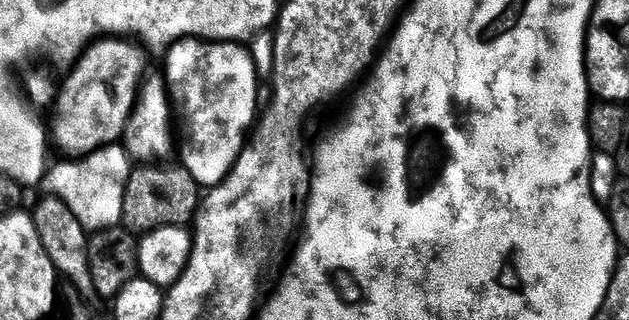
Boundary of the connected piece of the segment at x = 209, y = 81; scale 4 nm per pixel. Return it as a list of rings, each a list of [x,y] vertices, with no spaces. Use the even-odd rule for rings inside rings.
[[[180,39],[167,48],[168,71],[166,82],[170,102],[177,112],[184,114],[185,139],[178,143],[178,155],[184,158],[183,170],[187,171],[201,188],[211,189],[220,184],[236,163],[246,136],[253,130],[258,119],[256,102],[260,99],[260,79],[256,76],[256,63],[247,46],[236,41],[205,41]]]

